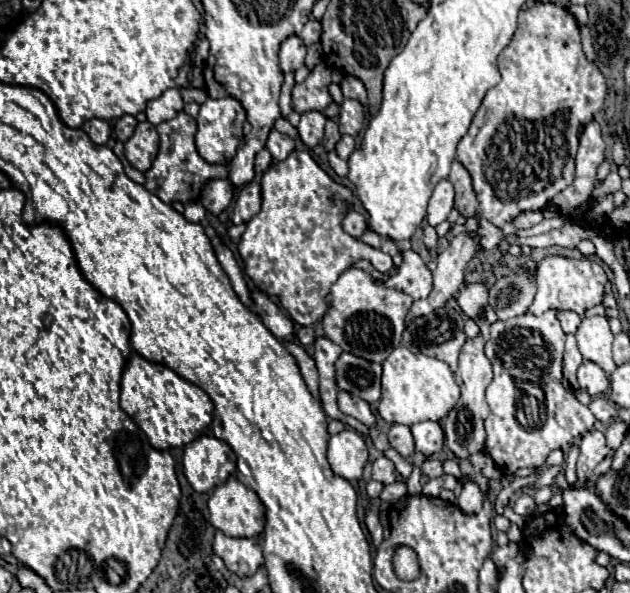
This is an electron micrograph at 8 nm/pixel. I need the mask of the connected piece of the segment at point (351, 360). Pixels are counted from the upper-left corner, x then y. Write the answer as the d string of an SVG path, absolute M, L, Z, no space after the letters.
M342 353L334 363L334 367L336 367L336 385L342 391L358 395L368 403L380 399L382 367L378 363L366 361L352 353Z

